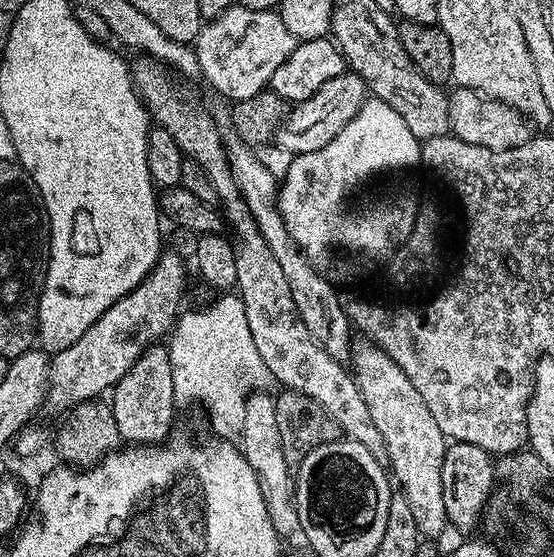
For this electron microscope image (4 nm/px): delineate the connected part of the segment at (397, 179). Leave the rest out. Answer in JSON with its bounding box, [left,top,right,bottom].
[277,96,421,283]

